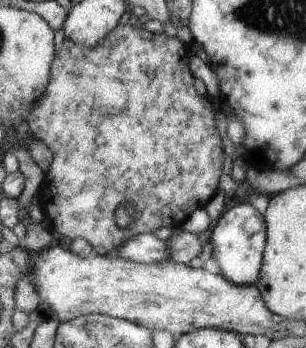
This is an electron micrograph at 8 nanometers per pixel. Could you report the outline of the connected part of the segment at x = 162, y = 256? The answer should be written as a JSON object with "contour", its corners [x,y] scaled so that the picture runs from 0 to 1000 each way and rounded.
{"contour":[[[467,670],[412,690],[386,718],[386,736],[454,756],[503,756],[559,747],[556,707],[542,690],[523,690],[510,672]]]}

